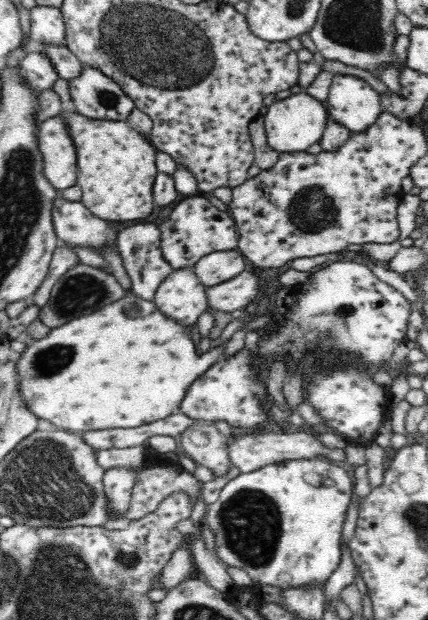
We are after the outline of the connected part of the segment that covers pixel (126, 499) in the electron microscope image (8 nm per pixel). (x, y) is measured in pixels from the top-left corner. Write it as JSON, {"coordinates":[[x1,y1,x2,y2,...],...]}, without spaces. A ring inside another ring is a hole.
{"coordinates":[[120,469,104,472,103,492,106,498,107,515,111,519,126,519,132,505,132,489,136,486,138,471]]}

